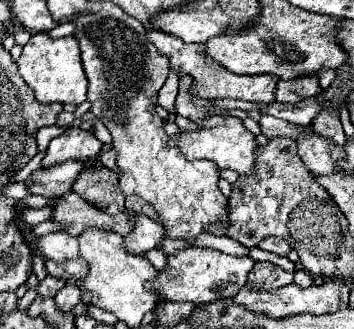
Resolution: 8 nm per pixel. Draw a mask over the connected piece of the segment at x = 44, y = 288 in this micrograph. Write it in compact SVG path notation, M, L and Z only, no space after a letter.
M48 275L41 280L37 286L38 295L53 298L57 292L65 286L65 284L65 280Z

